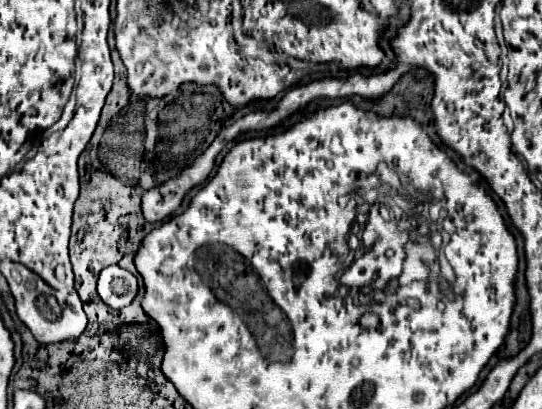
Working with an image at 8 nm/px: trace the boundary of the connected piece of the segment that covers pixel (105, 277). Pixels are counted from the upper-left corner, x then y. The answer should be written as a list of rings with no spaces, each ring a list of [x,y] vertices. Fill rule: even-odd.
[[[108,266],[98,276],[98,296],[110,308],[120,310],[128,306],[138,294],[138,280],[120,266]]]

